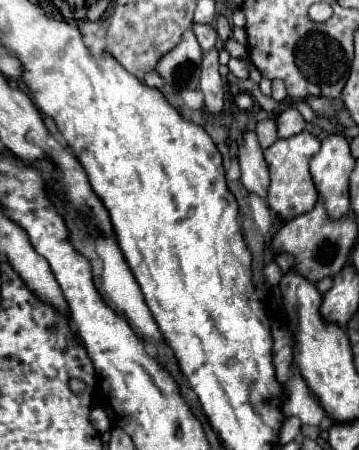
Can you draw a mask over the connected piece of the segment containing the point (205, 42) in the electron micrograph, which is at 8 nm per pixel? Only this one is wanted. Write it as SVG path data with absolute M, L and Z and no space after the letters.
M194 25L192 31L196 33L198 37L198 43L204 51L210 51L214 45L216 45L216 39L218 39L218 33L210 27L210 25Z

